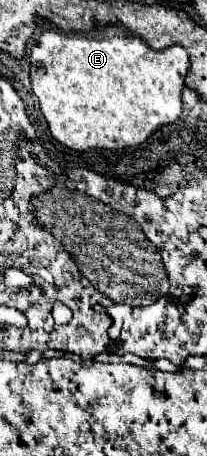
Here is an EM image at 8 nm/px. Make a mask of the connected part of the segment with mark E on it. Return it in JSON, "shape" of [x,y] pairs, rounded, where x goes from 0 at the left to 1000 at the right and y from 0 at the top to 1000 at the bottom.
{"shape":[[[232,59],[203,68],[203,77],[174,77],[155,86],[155,103],[145,103],[145,182],[155,182],[155,200],[164,208],[184,213],[193,221],[193,243],[232,270],[232,283],[251,292],[251,300],[329,322],[329,327],[357,327],[357,331],[435,331],[435,327],[522,327],[522,331],[570,331],[570,327],[609,327],[609,322],[667,322],[686,318],[754,283],[792,279],[792,274],[821,274],[841,265],[870,261],[870,248],[879,248],[879,195],[889,195],[889,169],[908,164],[918,156],[918,129],[908,129],[908,116],[841,99],[841,103],[812,103],[802,112],[744,112],[744,107],[715,107],[705,94],[686,86],[667,86],[657,77],[560,77],[560,81],[531,81],[531,86],[464,86],[464,81],[435,81],[435,77],[377,77],[377,72],[338,72],[319,77],[309,68],[280,68],[271,59]]]}

